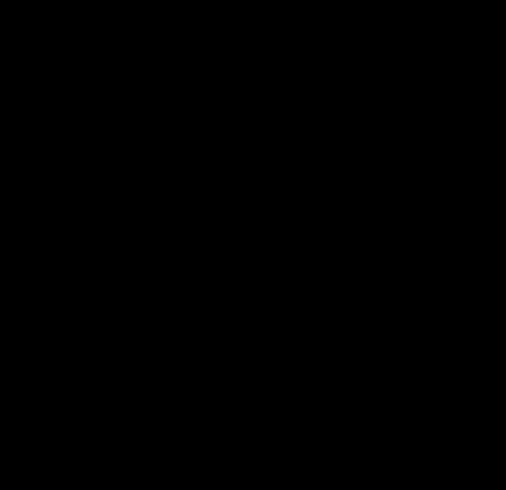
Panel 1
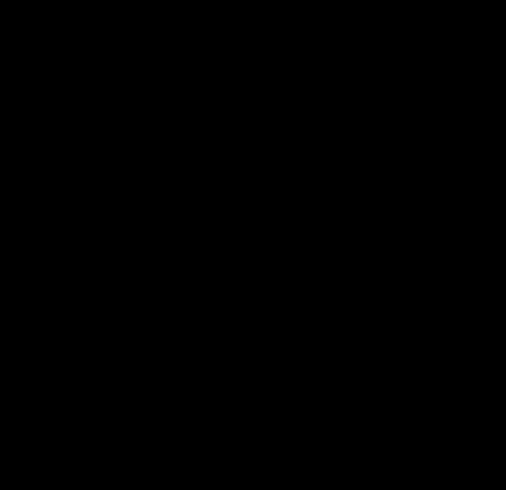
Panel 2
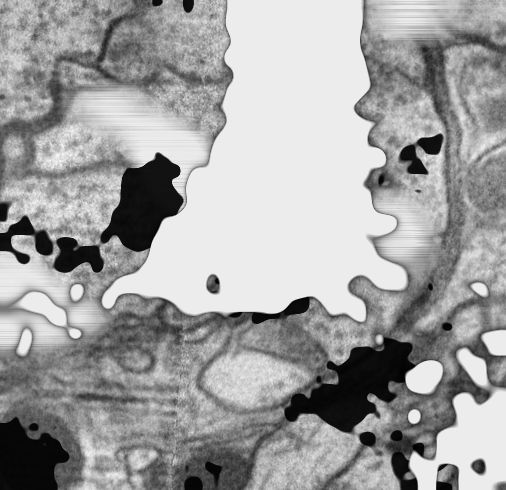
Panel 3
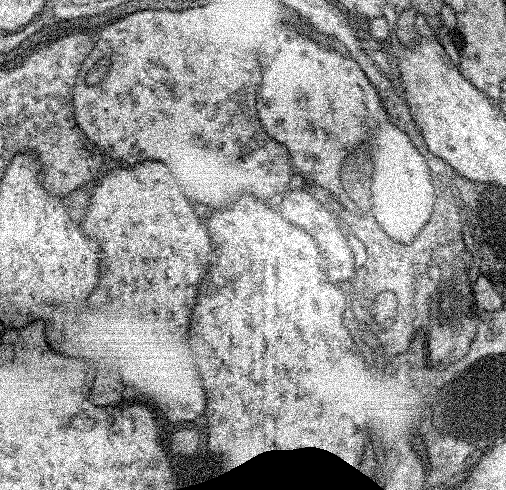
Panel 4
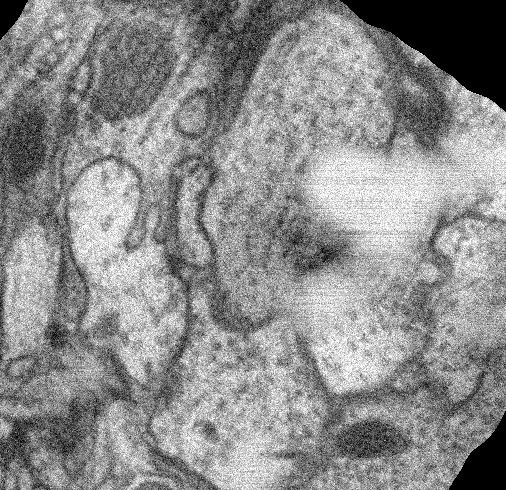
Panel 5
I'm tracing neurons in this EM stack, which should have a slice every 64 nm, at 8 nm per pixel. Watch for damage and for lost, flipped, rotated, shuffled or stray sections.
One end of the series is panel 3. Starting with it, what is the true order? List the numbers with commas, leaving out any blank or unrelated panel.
3, 4, 5

